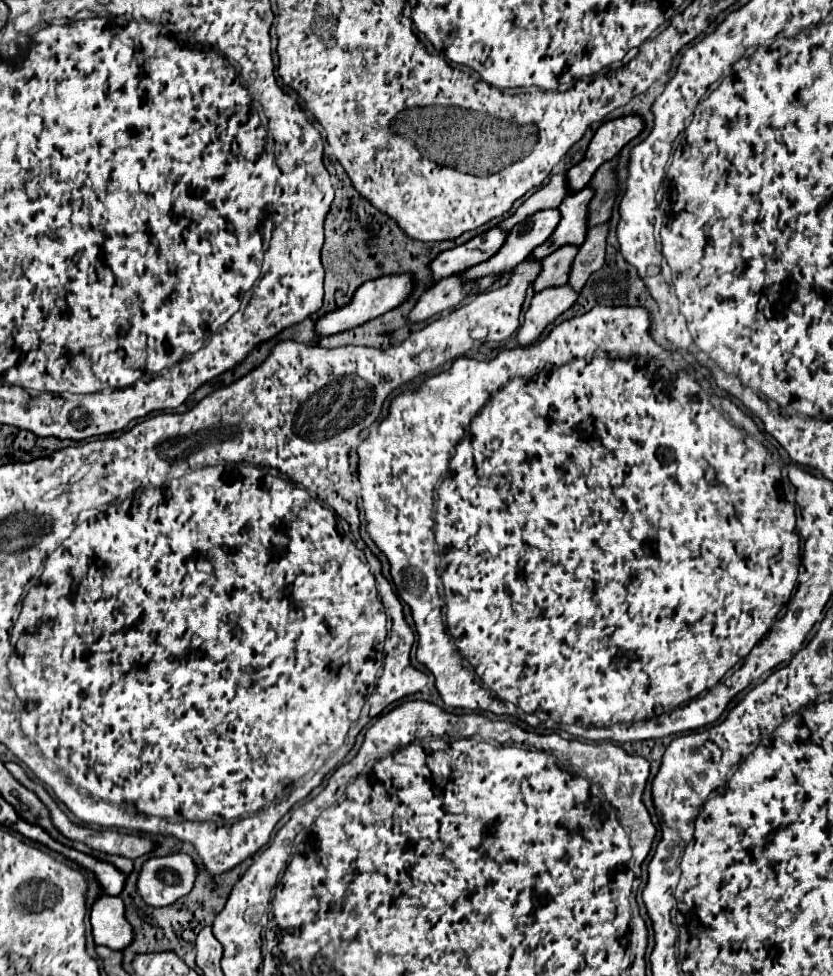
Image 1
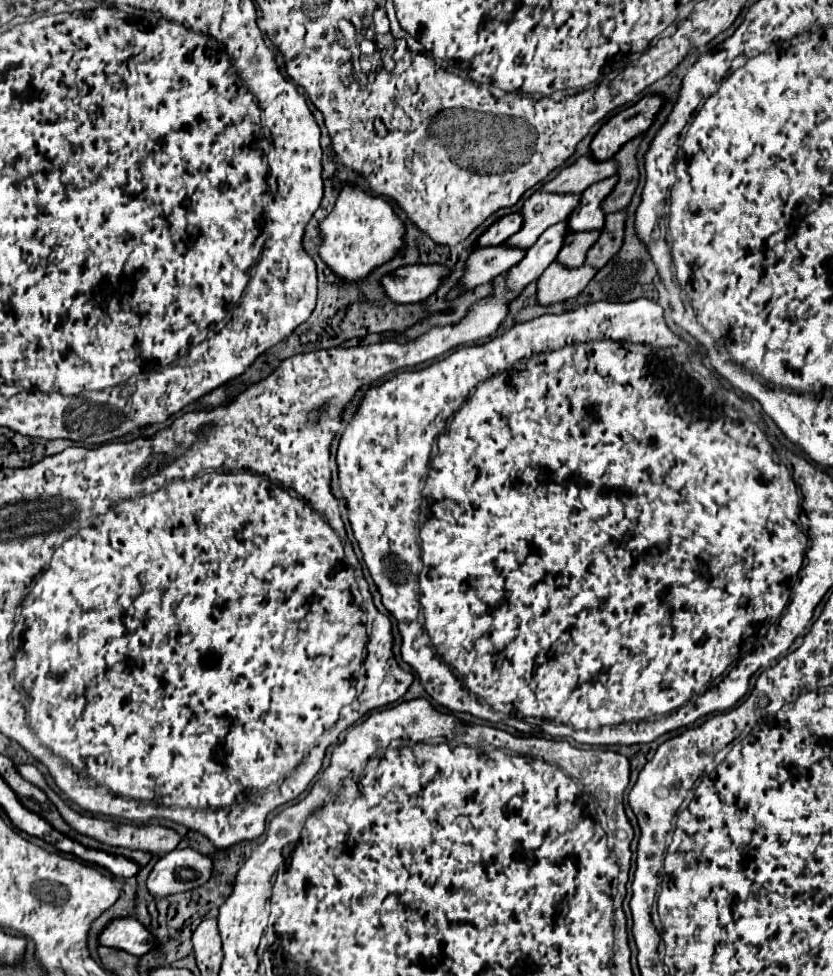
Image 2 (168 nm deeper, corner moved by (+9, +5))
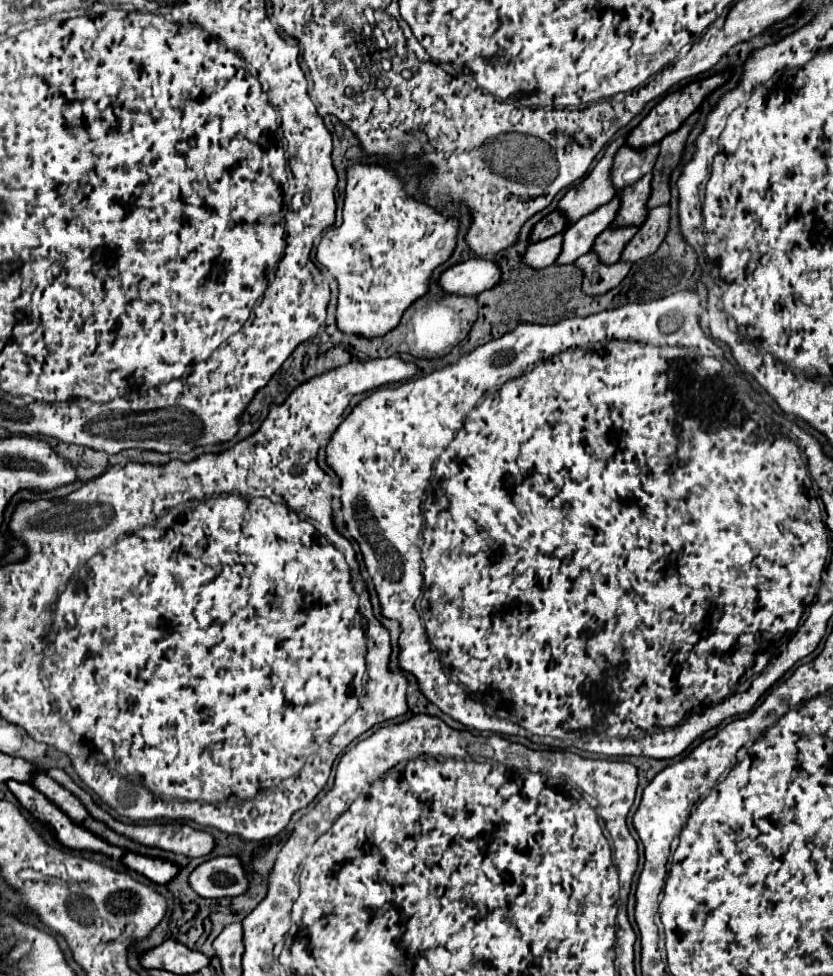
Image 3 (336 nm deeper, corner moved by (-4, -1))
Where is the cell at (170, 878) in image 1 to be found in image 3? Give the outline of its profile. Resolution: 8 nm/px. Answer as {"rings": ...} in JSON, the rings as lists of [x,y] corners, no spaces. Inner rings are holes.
{"rings":[[[220,856],[202,862],[188,878],[190,888],[202,898],[238,896],[246,892],[246,876],[236,856]]]}

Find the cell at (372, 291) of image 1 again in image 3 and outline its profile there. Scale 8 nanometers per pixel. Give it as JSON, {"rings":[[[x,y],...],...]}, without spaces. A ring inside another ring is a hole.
{"rings":[[[470,258],[444,270],[438,278],[438,286],[442,288],[444,294],[476,296],[492,288],[498,280],[500,280],[500,268],[494,262],[482,258]]]}

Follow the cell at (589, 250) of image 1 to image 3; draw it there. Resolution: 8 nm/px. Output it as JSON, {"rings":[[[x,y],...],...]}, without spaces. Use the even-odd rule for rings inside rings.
{"rings":[[[658,206],[648,210],[648,216],[646,216],[648,220],[644,220],[636,236],[622,250],[622,256],[620,256],[622,262],[638,262],[656,252],[656,248],[660,246],[668,230],[668,212],[670,212],[668,206]]]}

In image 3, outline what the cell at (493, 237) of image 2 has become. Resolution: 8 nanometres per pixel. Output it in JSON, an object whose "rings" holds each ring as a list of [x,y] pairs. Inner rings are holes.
{"rings":[[[556,210],[556,212],[550,212],[548,216],[544,216],[530,232],[530,242],[538,242],[538,240],[544,240],[544,238],[550,238],[554,234],[560,234],[564,230],[564,216]]]}

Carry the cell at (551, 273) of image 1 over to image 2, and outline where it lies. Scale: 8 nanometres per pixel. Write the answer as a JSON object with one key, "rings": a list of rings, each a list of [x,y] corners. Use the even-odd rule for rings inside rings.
{"rings":[[[591,230],[591,232],[571,232],[565,238],[565,246],[561,248],[557,260],[567,266],[567,268],[579,268],[583,266],[585,258],[587,258],[587,250],[591,248],[591,244],[595,244],[595,240],[599,238],[601,230]]]}

